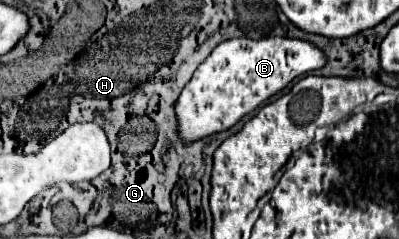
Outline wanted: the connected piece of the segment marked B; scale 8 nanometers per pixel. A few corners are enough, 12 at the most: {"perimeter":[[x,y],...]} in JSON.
{"perimeter":[[232,38],[176,100],[182,144],[324,66],[294,38]]}

